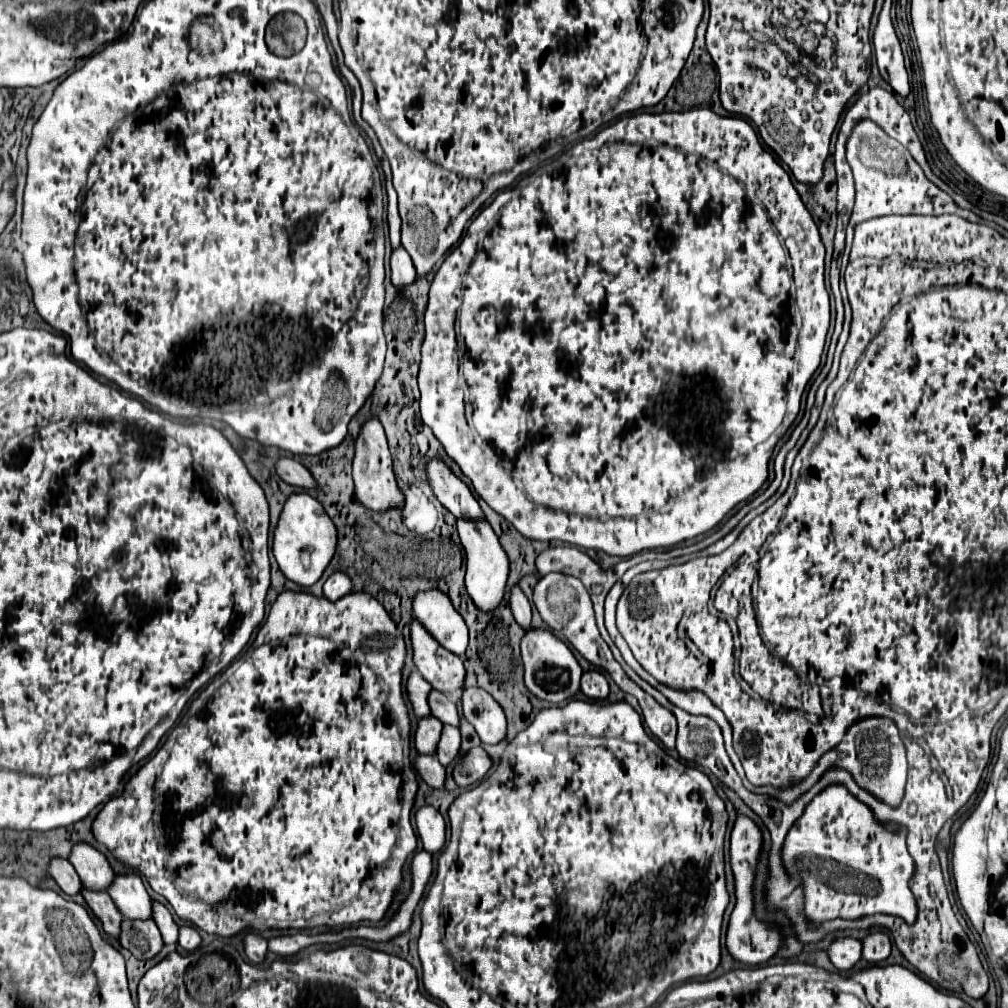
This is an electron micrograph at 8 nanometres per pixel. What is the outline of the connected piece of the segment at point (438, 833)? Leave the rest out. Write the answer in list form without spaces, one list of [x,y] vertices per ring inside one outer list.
[[[421,806],[415,814],[415,824],[427,852],[439,852],[445,846],[445,820],[433,806]]]

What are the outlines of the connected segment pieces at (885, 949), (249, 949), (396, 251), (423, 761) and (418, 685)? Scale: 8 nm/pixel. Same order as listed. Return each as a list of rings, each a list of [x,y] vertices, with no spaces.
[[[871,932],[863,938],[861,944],[863,944],[863,950],[861,950],[863,958],[873,964],[887,960],[887,956],[891,954],[891,940],[885,932]]]
[[[247,932],[243,936],[243,948],[245,948],[245,954],[251,962],[259,964],[265,960],[265,954],[267,954],[267,940],[263,936],[259,936],[257,932]]]
[[[403,246],[393,248],[391,252],[391,282],[395,286],[407,286],[415,280],[417,272],[411,262],[411,256],[403,250]]]
[[[419,754],[413,762],[419,776],[433,788],[443,788],[445,784],[445,768],[437,762],[437,756],[431,754]]]
[[[413,670],[407,678],[407,698],[413,706],[413,712],[415,716],[425,716],[425,714],[431,714],[429,710],[429,704],[427,704],[427,694],[431,690],[429,682],[425,682],[425,678],[421,678],[421,674],[417,674],[417,670]]]

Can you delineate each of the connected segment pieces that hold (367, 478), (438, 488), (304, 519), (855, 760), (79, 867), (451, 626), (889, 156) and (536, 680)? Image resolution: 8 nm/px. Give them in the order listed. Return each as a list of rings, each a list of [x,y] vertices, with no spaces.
[[[369,418],[355,440],[355,458],[353,458],[353,480],[355,480],[355,496],[365,508],[373,508],[383,512],[393,506],[403,506],[403,494],[395,482],[395,474],[391,468],[391,454],[387,446],[387,438],[383,426],[377,418]]]
[[[439,458],[425,462],[427,484],[431,486],[435,498],[455,516],[455,518],[479,518],[483,510],[479,508],[469,486],[453,474],[453,470]]]
[[[307,492],[291,494],[283,504],[279,522],[273,532],[273,556],[285,578],[293,580],[299,586],[315,584],[321,578],[327,564],[331,562],[335,546],[337,546],[337,528],[325,514],[323,506]]]
[[[865,718],[857,724],[853,724],[851,730],[841,740],[841,744],[837,748],[833,748],[829,754],[825,754],[819,760],[819,764],[815,766],[815,770],[809,774],[805,784],[801,784],[801,790],[799,790],[801,796],[803,796],[803,792],[809,792],[831,766],[847,770],[861,788],[869,790],[875,798],[883,800],[891,808],[897,808],[901,804],[903,792],[905,792],[905,780],[907,780],[907,758],[905,758],[905,746],[901,742],[899,730],[893,720]]]
[[[77,842],[69,854],[69,862],[77,870],[81,882],[91,890],[107,890],[109,882],[113,882],[113,868],[107,858],[89,846],[87,842]]]
[[[437,588],[421,590],[413,598],[413,616],[437,638],[437,642],[453,654],[463,654],[467,648],[467,626],[461,614],[453,608],[447,594]]]
[[[863,118],[855,122],[851,136],[845,146],[845,158],[853,170],[855,178],[855,208],[847,226],[847,248],[851,246],[853,228],[859,222],[865,222],[875,216],[887,216],[887,214],[957,214],[969,222],[985,222],[983,218],[975,216],[969,210],[959,208],[949,194],[939,190],[931,180],[925,178],[923,170],[917,166],[909,150],[905,150],[897,140],[887,136],[879,124],[873,124],[873,120]]]
[[[529,628],[521,638],[521,658],[523,658],[525,686],[537,698],[547,700],[551,704],[561,704],[579,690],[579,680],[583,670],[575,660],[571,648],[563,640],[559,640],[551,630]]]

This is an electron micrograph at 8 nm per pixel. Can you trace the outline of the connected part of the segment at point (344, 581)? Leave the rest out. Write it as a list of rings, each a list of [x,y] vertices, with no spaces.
[[[335,572],[323,584],[323,596],[329,600],[339,600],[351,592],[351,578],[343,572]]]

